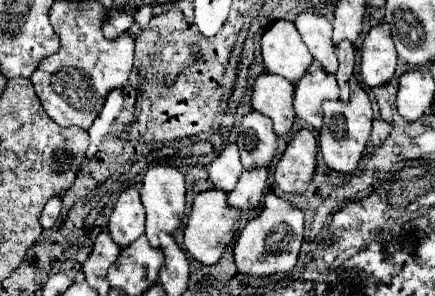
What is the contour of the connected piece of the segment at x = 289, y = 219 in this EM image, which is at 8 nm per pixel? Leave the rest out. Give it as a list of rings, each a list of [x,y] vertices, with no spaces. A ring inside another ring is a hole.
[[[267,194],[263,212],[241,230],[233,246],[235,266],[241,274],[251,276],[271,276],[279,272],[291,272],[297,262],[301,242],[303,242],[303,212],[279,196]]]

